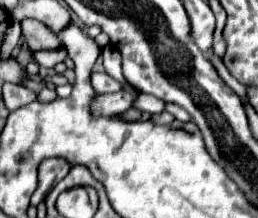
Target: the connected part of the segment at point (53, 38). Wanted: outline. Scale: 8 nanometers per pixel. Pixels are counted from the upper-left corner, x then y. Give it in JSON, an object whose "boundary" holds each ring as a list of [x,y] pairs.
{"boundary":[[[22,20],[22,36],[30,50],[58,50],[62,42],[54,30],[38,20]]]}

